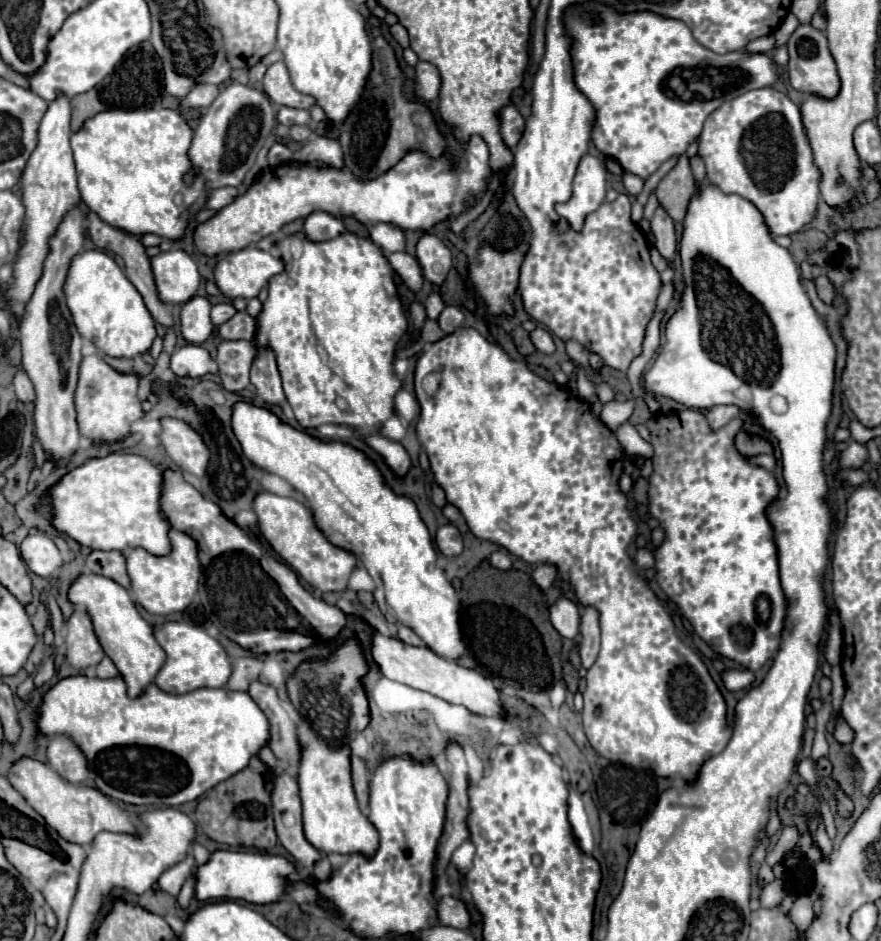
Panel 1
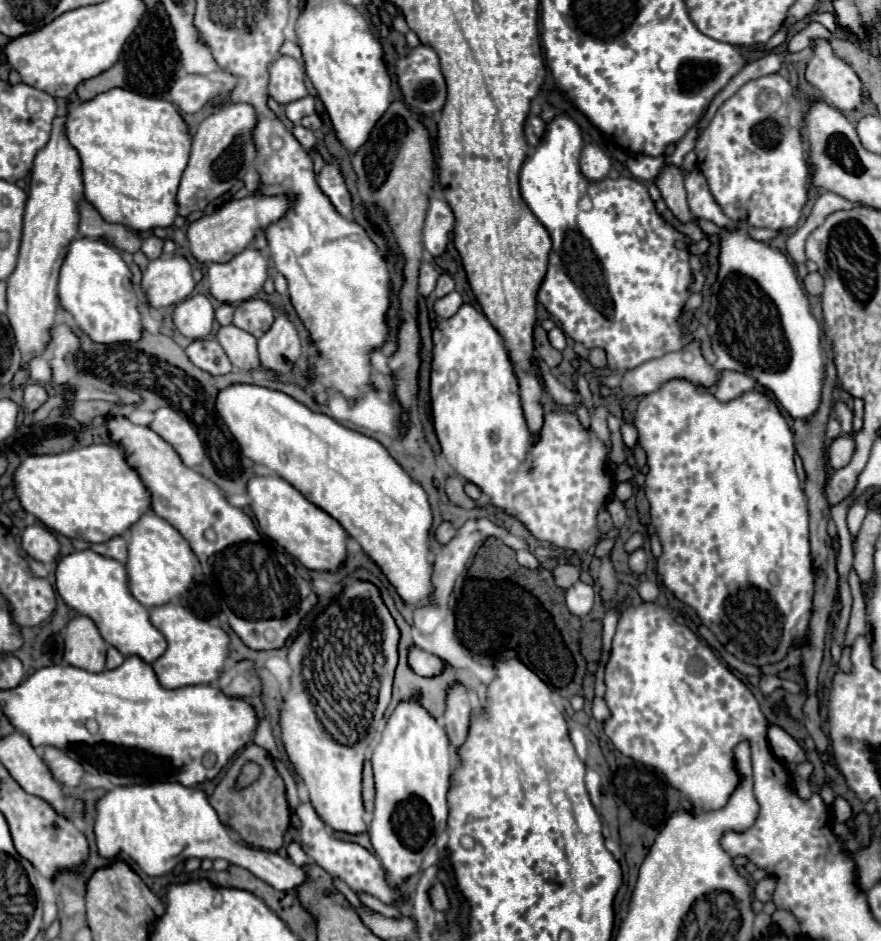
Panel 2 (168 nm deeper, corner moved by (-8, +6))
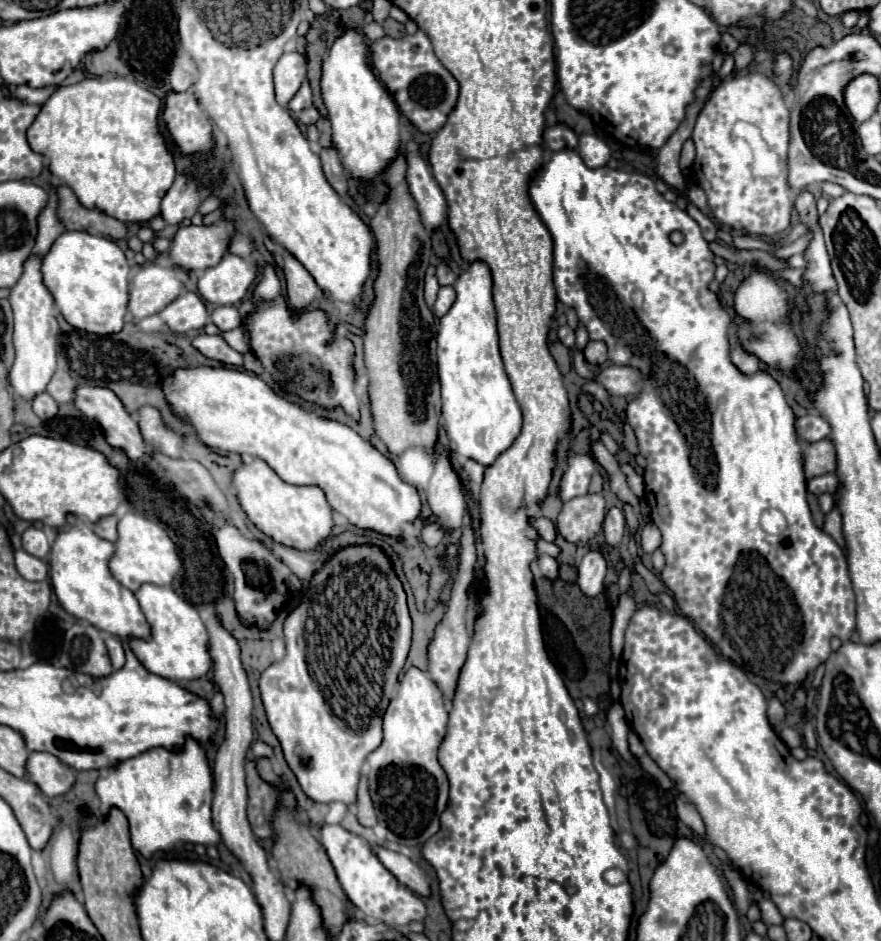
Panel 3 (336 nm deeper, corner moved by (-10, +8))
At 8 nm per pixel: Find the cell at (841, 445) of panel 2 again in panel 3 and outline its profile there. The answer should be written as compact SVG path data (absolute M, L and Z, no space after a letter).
M828 438L808 444L802 452L802 462L804 462L804 474L806 480L822 476L822 474L830 474L836 470L836 452L834 446Z

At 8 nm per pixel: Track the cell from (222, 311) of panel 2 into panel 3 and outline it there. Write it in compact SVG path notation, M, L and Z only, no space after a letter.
M234 304L218 306L218 308L212 312L210 318L212 318L212 322L214 322L220 330L224 330L224 332L234 330L234 328L238 328L238 326L242 324L242 318L240 318L240 312L238 312L238 306L234 306Z

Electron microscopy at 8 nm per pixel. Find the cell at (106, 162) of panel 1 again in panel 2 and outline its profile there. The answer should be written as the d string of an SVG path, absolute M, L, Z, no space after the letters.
M112 88L84 104L68 108L66 134L82 160L84 196L90 204L94 204L94 208L98 208L104 220L124 224L138 232L146 232L158 226L168 228L174 224L178 216L176 194L182 172L188 164L192 134L186 120L180 116L172 102L146 98L122 88Z

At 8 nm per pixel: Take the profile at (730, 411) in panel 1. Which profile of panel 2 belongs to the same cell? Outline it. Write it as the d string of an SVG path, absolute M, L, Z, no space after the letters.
M724 372L720 382L718 382L718 388L716 388L716 398L720 402L730 402L746 392L752 392L756 388L756 382L746 376L746 374L740 374L740 372Z

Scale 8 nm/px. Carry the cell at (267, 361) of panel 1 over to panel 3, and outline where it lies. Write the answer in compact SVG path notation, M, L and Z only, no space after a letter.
M284 250L284 276L288 282L286 296L288 296L288 302L292 308L302 310L318 296L320 288L316 286L316 280L286 250Z

